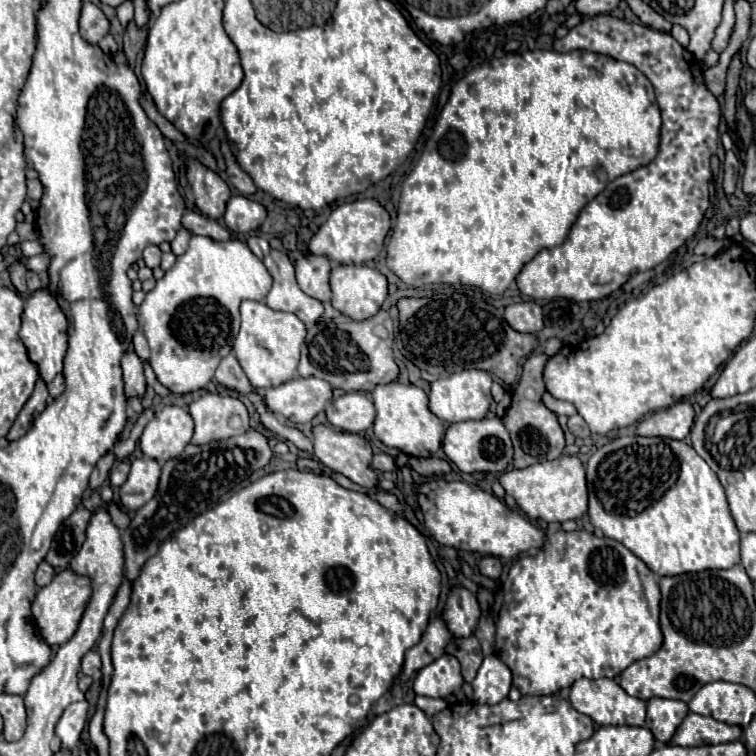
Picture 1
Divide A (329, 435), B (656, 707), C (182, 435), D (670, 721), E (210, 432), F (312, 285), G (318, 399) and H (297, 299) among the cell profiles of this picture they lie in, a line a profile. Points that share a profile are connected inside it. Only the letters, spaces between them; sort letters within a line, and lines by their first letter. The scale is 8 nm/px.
A
B D
C
E
F
G
H

